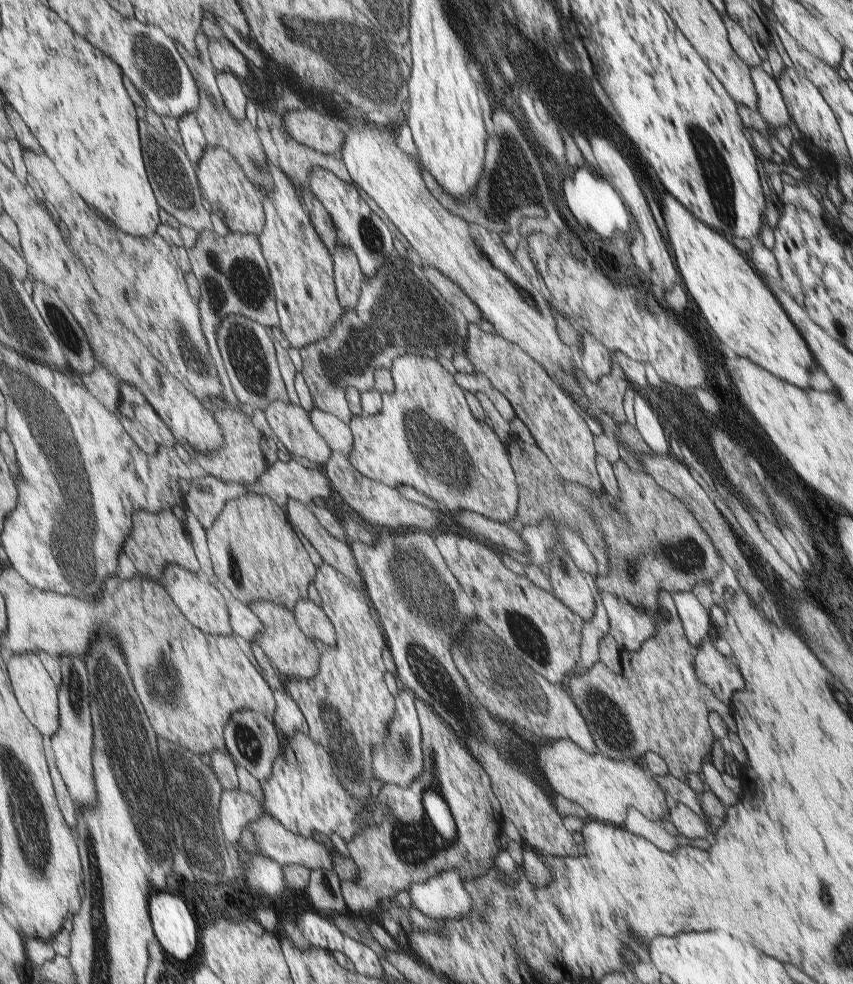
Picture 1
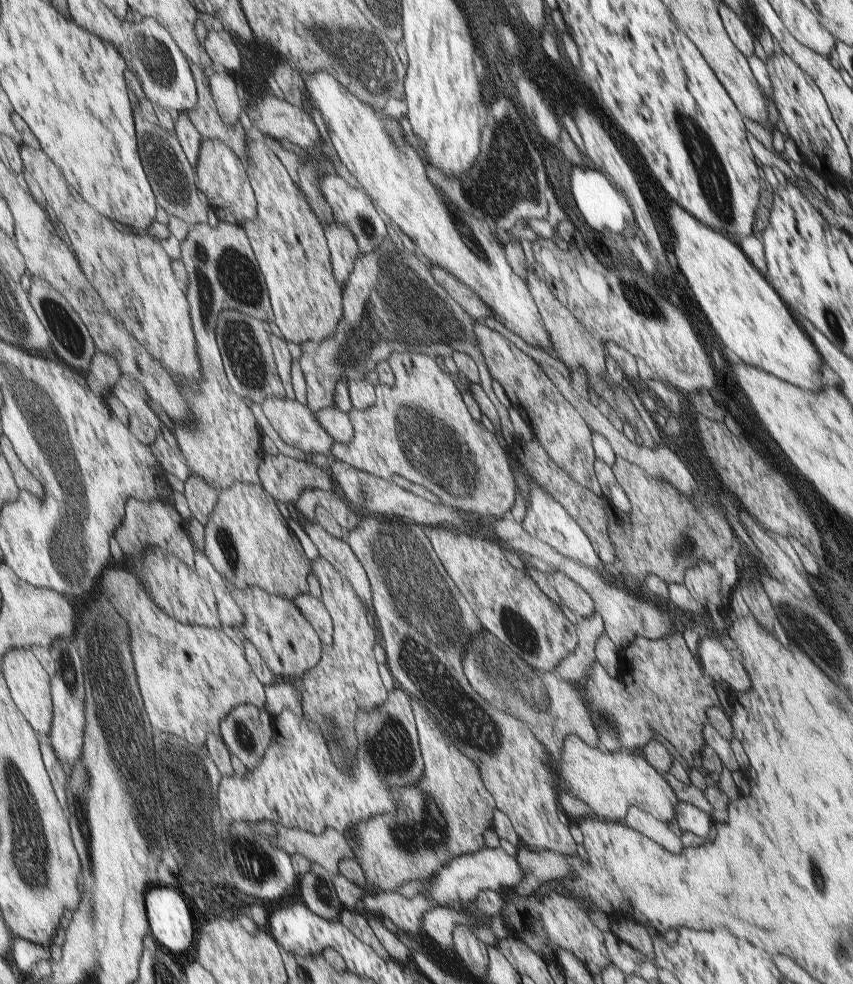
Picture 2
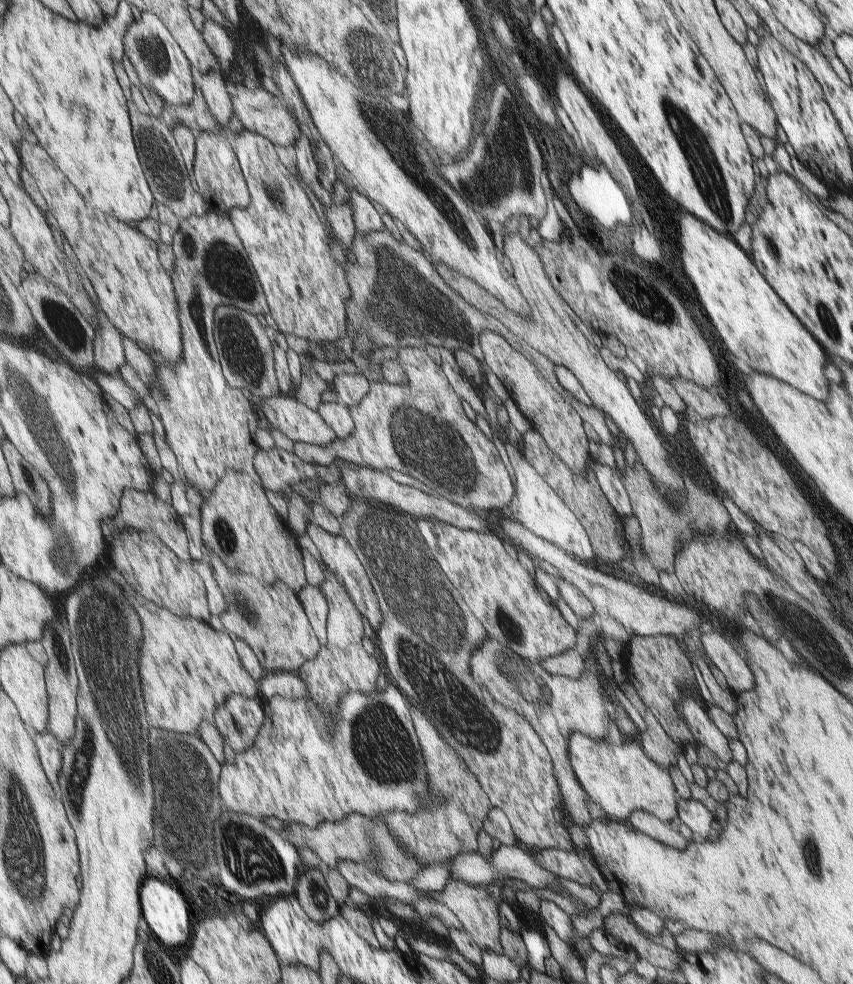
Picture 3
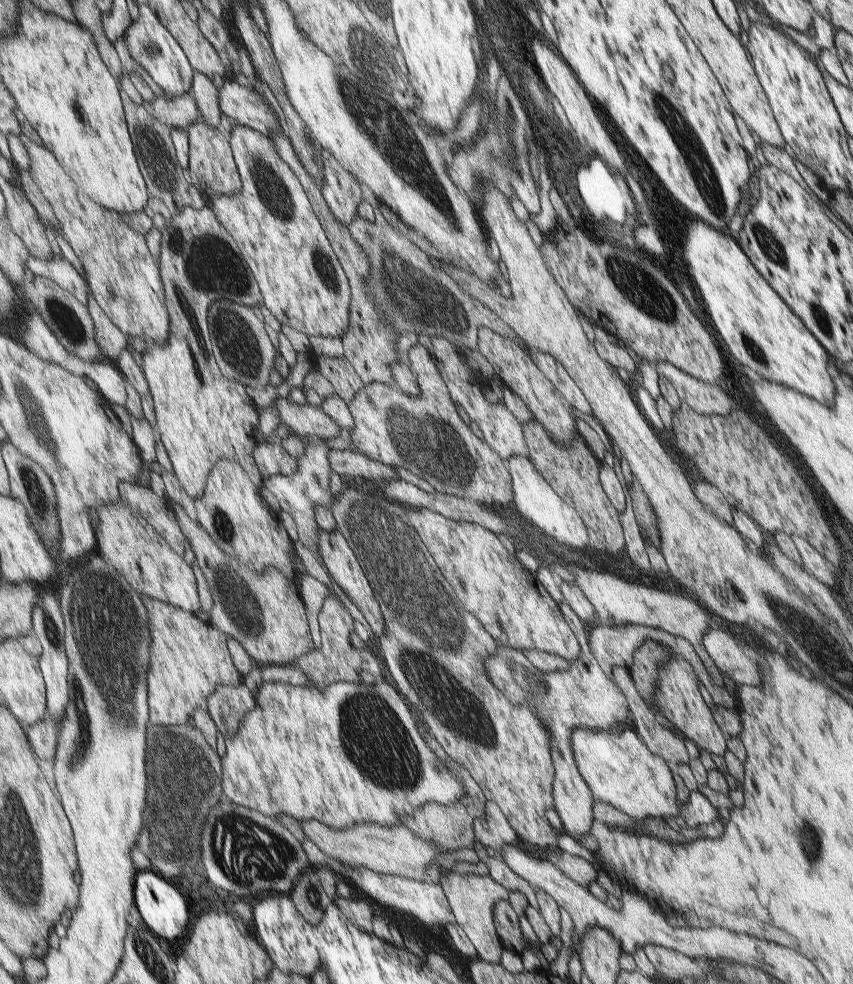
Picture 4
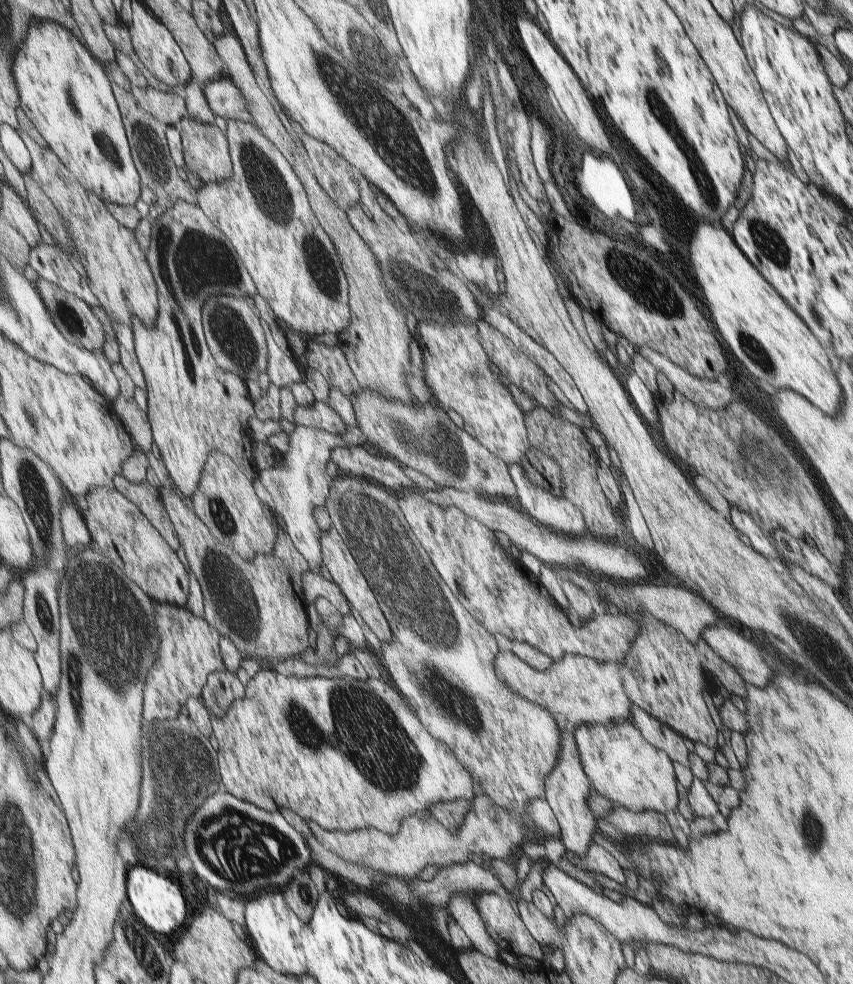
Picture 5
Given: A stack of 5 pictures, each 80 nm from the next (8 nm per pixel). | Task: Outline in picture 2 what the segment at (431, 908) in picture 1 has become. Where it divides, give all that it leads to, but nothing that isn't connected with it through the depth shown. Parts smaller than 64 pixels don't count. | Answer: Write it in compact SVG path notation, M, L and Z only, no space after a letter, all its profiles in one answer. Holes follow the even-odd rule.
M485 848L474 854L461 854L450 865L446 865L434 875L433 884L422 892L435 906L451 909L451 904L467 904L476 899L478 892L486 889L503 892L520 882L523 870L519 868L517 858L509 856L499 848Z

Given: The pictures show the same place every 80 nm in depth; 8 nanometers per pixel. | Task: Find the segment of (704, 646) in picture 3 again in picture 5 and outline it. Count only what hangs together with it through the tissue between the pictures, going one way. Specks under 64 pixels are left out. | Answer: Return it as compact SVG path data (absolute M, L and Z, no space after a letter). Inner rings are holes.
M726 623L707 627L700 636L719 658L739 672L744 684L761 689L773 678L773 670L760 650Z

